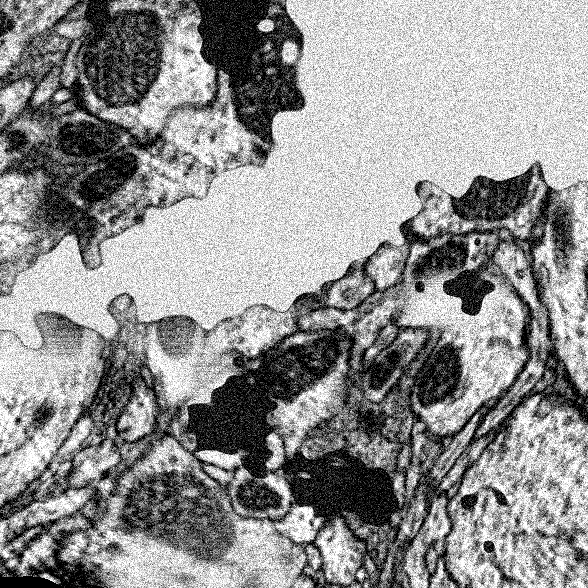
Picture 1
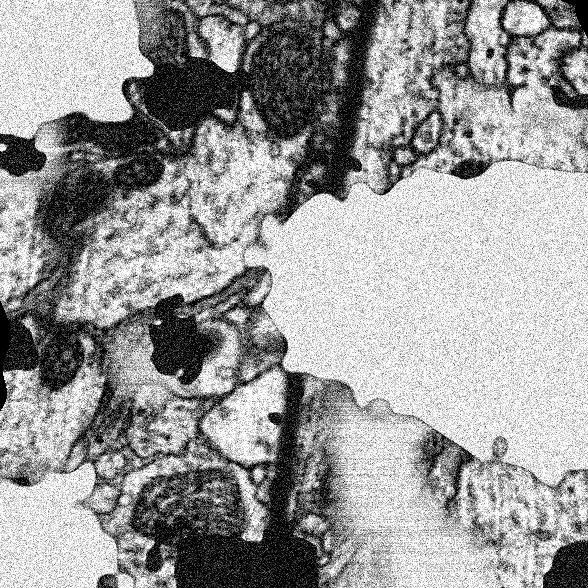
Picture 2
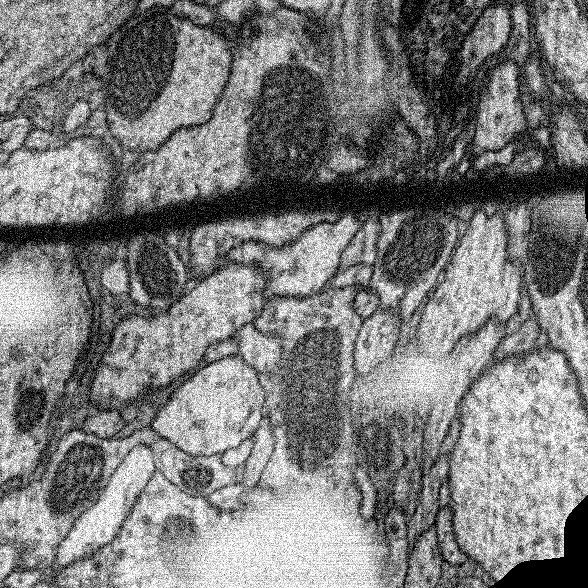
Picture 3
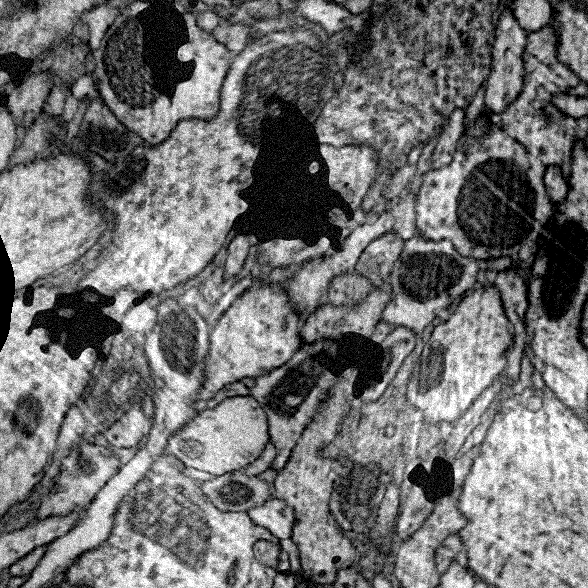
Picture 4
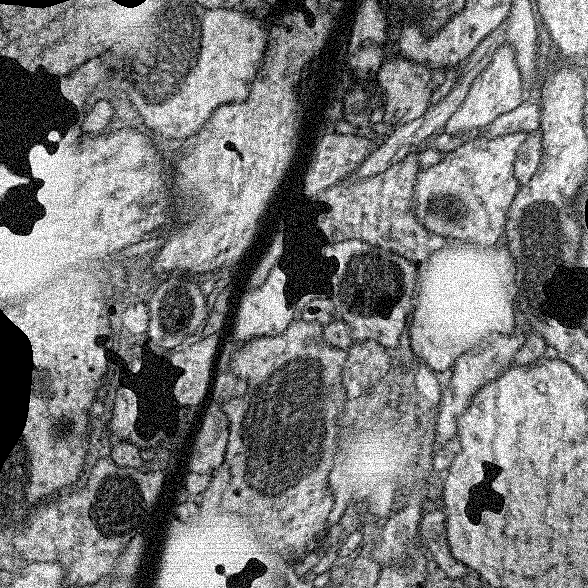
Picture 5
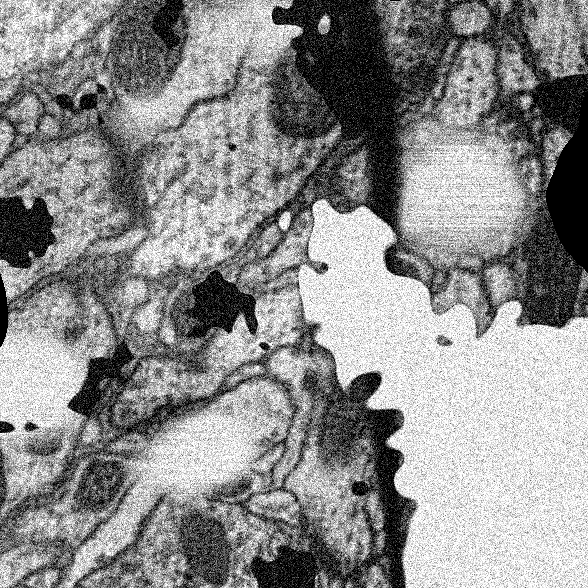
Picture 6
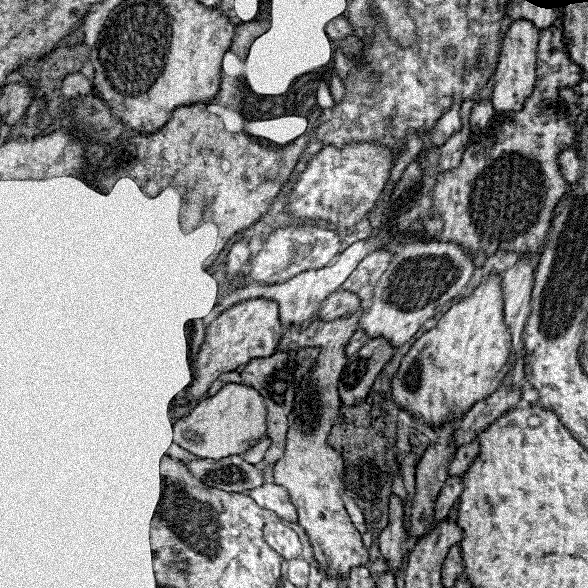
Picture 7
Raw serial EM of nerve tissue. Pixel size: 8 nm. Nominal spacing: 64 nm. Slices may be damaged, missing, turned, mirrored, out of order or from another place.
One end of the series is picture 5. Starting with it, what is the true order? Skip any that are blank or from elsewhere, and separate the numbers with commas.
5, 3, 6, 7, 4, 1, 2

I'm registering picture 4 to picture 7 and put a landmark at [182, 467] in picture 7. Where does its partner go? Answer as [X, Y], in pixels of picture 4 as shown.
[181, 483]

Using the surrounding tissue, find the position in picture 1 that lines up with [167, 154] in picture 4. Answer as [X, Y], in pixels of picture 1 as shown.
[161, 147]

